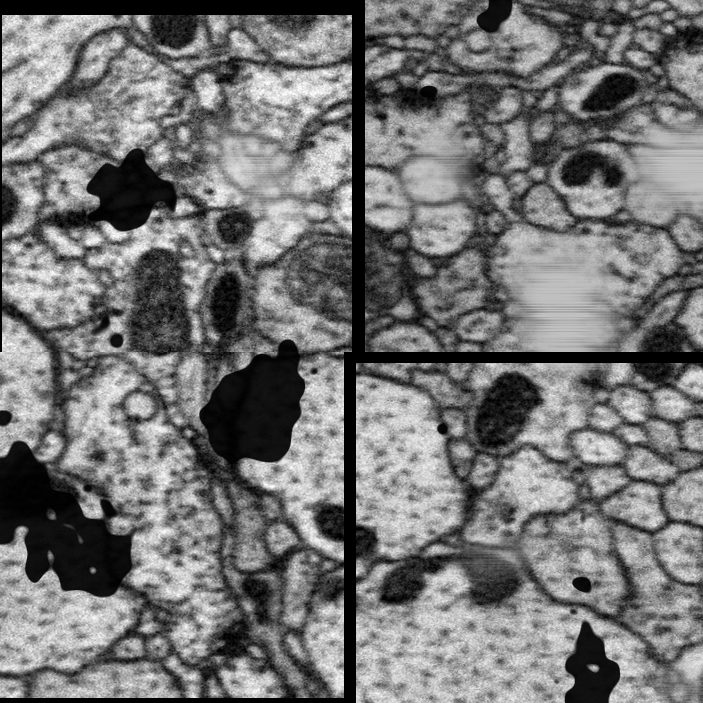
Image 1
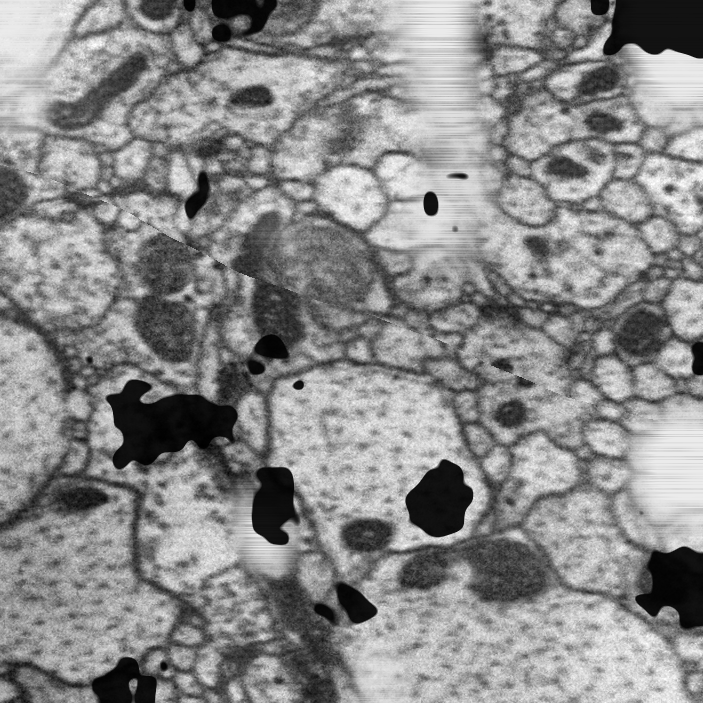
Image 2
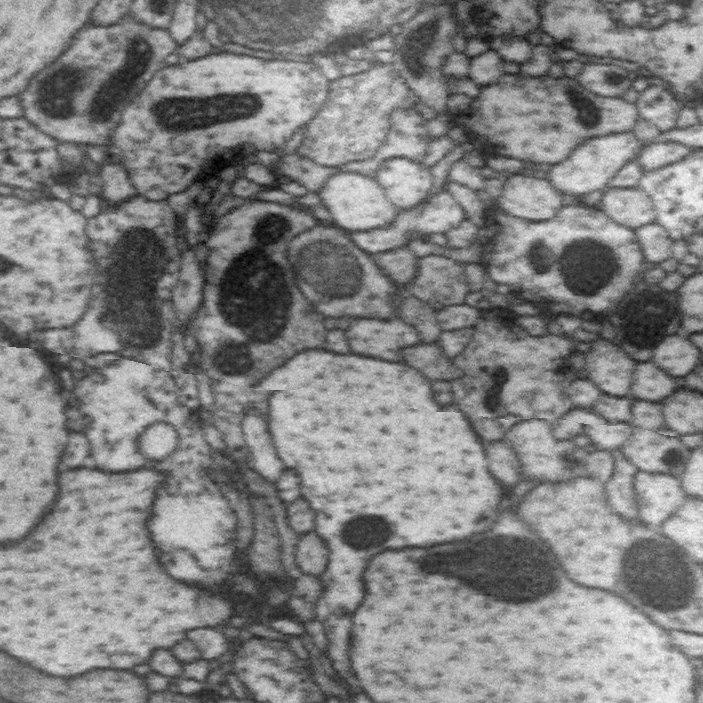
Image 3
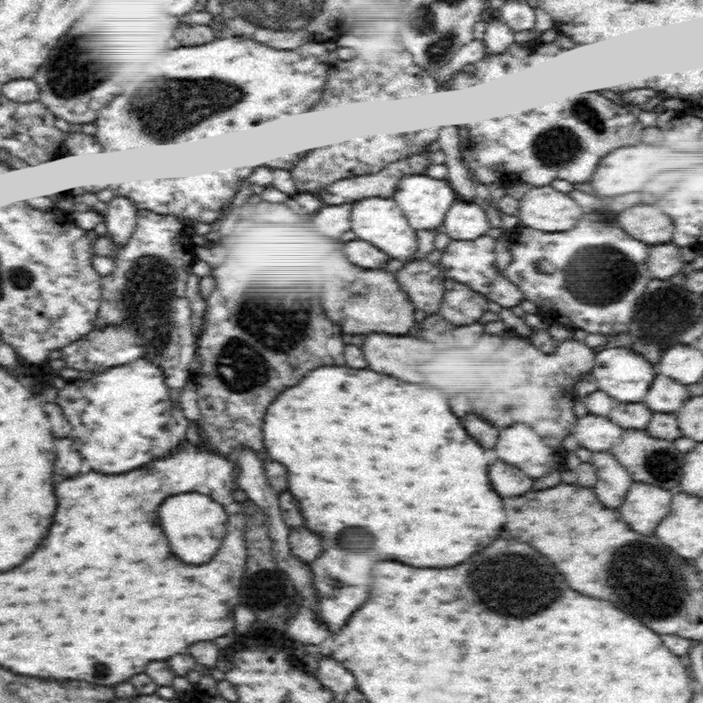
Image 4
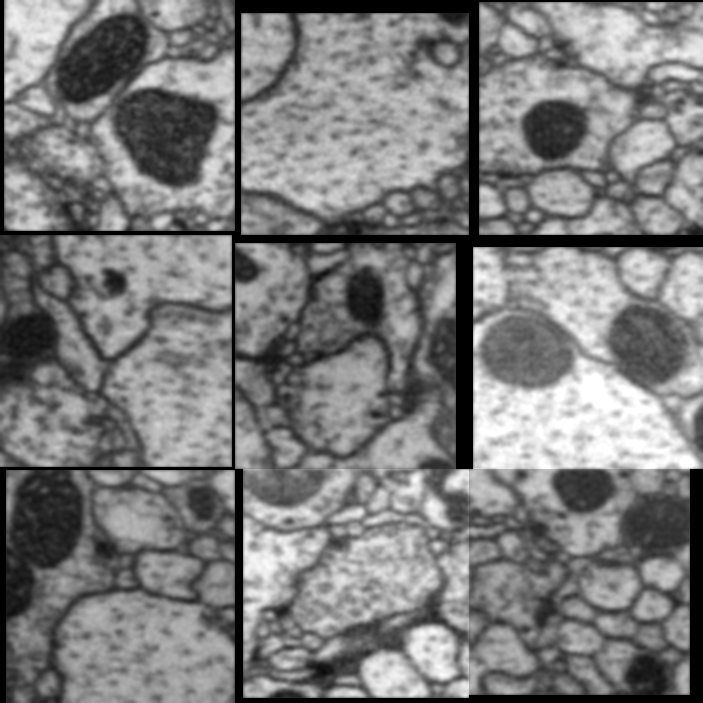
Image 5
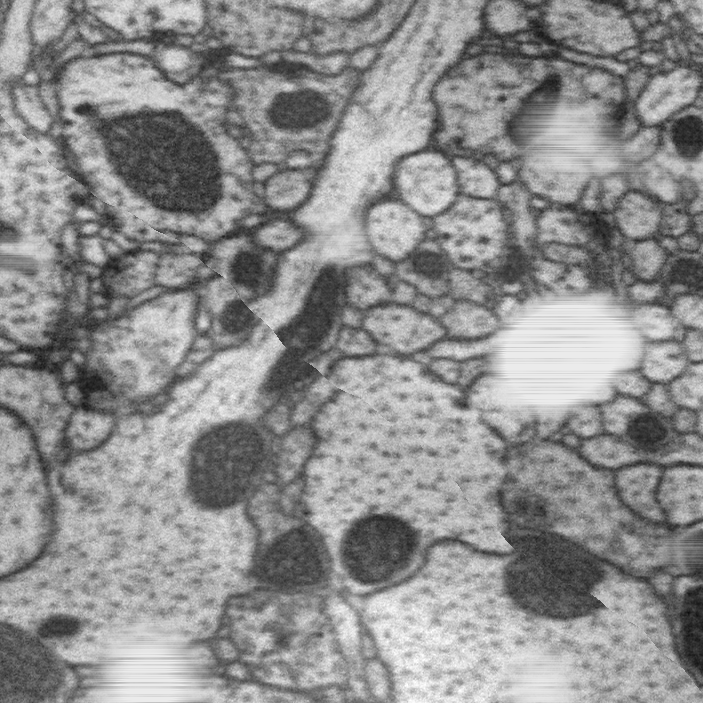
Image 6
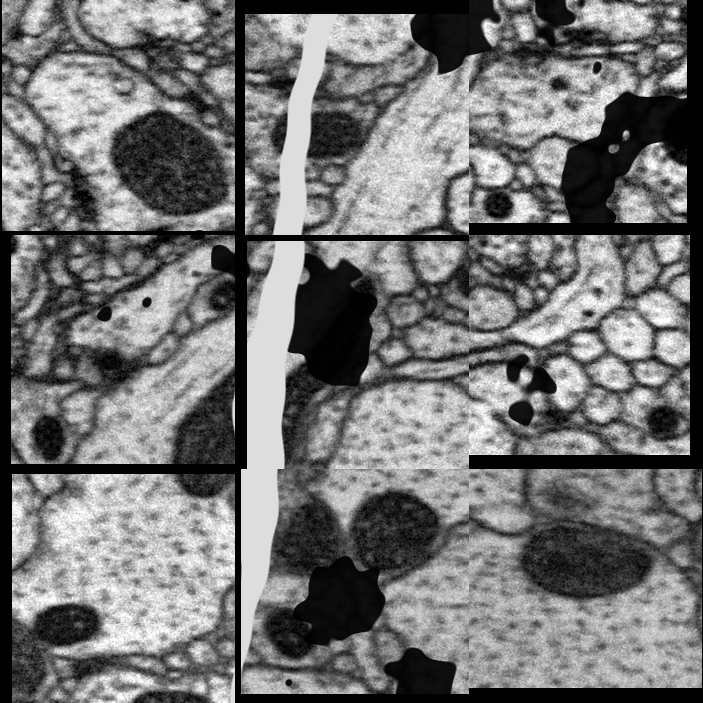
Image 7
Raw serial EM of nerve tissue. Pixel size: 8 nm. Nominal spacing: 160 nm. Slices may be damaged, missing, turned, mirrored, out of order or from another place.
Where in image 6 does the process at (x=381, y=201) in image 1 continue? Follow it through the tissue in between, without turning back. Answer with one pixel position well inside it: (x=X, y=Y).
(x=393, y=230)

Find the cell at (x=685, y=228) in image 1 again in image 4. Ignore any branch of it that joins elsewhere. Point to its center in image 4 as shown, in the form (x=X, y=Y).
(x=665, y=262)

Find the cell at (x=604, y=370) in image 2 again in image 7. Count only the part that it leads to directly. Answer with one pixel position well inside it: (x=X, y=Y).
(x=625, y=333)

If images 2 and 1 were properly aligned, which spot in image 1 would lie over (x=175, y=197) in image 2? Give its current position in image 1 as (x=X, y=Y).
(x=190, y=216)

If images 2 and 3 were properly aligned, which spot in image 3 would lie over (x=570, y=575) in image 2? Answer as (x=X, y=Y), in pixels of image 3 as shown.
(x=569, y=572)

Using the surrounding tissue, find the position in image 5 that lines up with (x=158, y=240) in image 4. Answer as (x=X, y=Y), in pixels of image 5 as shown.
(x=157, y=221)

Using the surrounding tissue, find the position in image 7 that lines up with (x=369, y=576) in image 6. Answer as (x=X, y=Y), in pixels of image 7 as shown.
(x=378, y=562)

